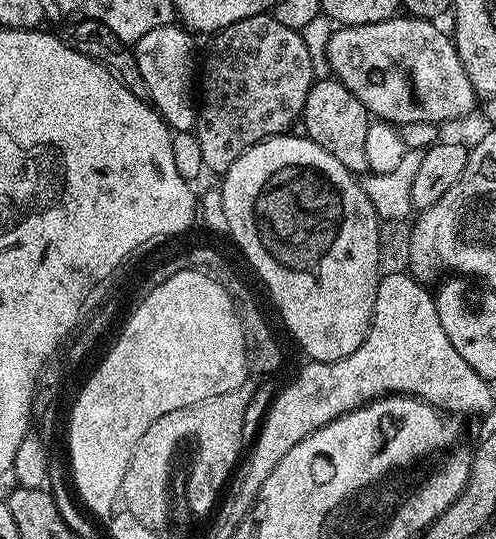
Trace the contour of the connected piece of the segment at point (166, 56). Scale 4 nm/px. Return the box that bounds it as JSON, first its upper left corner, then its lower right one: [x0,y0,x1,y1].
[133,24,198,132]

